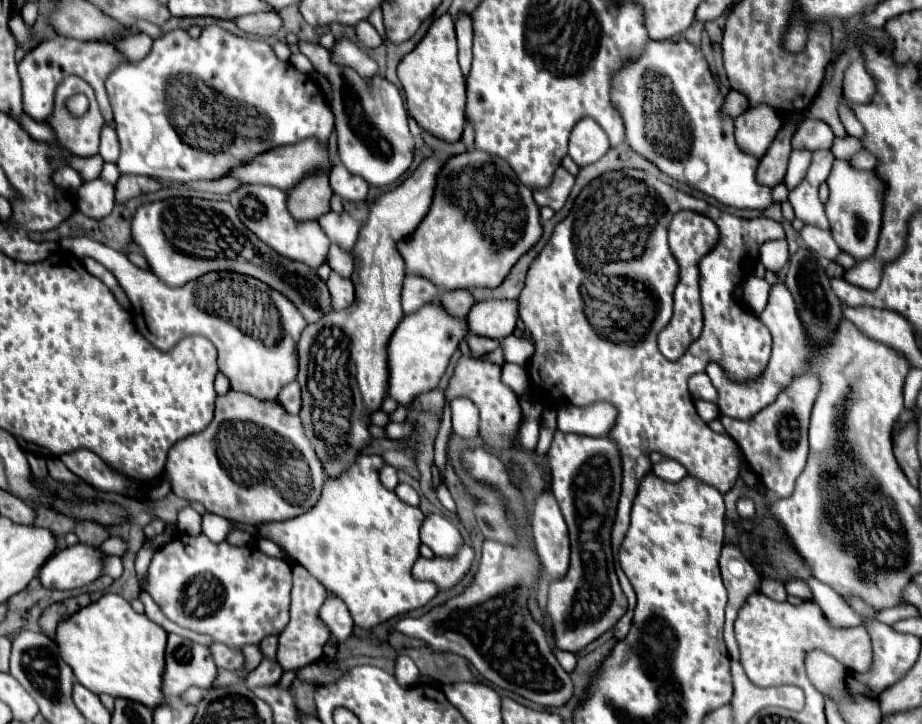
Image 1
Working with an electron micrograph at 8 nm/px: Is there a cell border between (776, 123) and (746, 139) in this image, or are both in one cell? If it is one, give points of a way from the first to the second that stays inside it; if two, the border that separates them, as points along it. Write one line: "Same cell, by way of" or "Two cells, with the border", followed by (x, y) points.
Same cell, by way of (761, 133)

